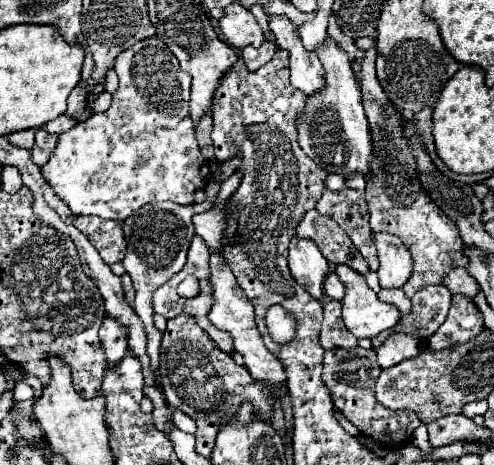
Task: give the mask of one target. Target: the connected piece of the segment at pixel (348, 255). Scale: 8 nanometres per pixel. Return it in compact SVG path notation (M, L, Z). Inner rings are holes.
M316 209L304 215L304 219L296 229L296 237L312 239L318 245L320 253L328 259L328 263L334 263L334 265L346 263L360 275L368 271L366 259L358 253L358 249L354 249L354 243L350 241L350 237L342 233L336 221L320 215Z

